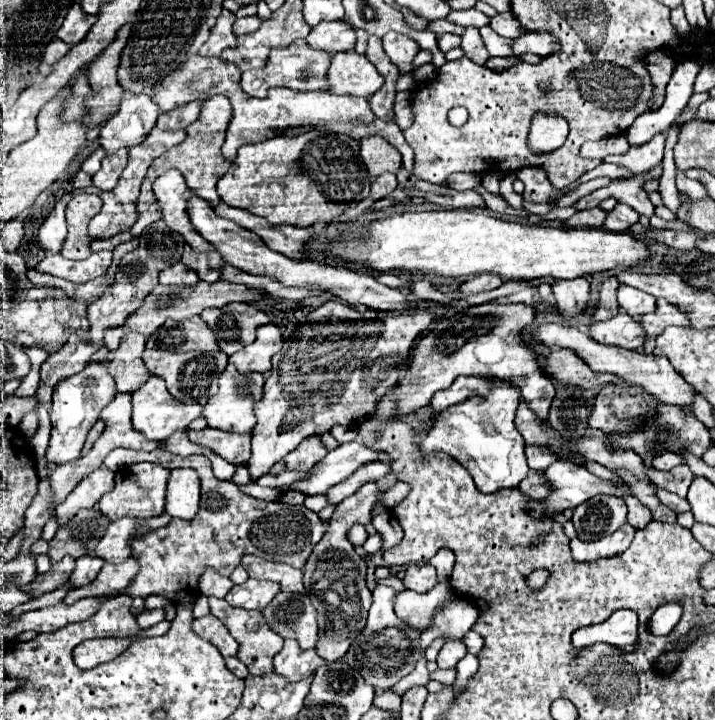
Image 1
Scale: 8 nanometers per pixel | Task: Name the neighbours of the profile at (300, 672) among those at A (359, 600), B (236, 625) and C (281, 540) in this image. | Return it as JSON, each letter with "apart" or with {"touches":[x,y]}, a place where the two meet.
{"A":{"touches":[319,655]},"B":{"touches":[275,655]},"C":"apart"}

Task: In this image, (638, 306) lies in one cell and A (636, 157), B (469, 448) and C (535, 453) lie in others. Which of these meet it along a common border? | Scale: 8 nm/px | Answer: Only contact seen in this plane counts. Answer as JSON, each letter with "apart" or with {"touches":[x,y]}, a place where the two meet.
{"A":"apart","B":"apart","C":"apart"}

